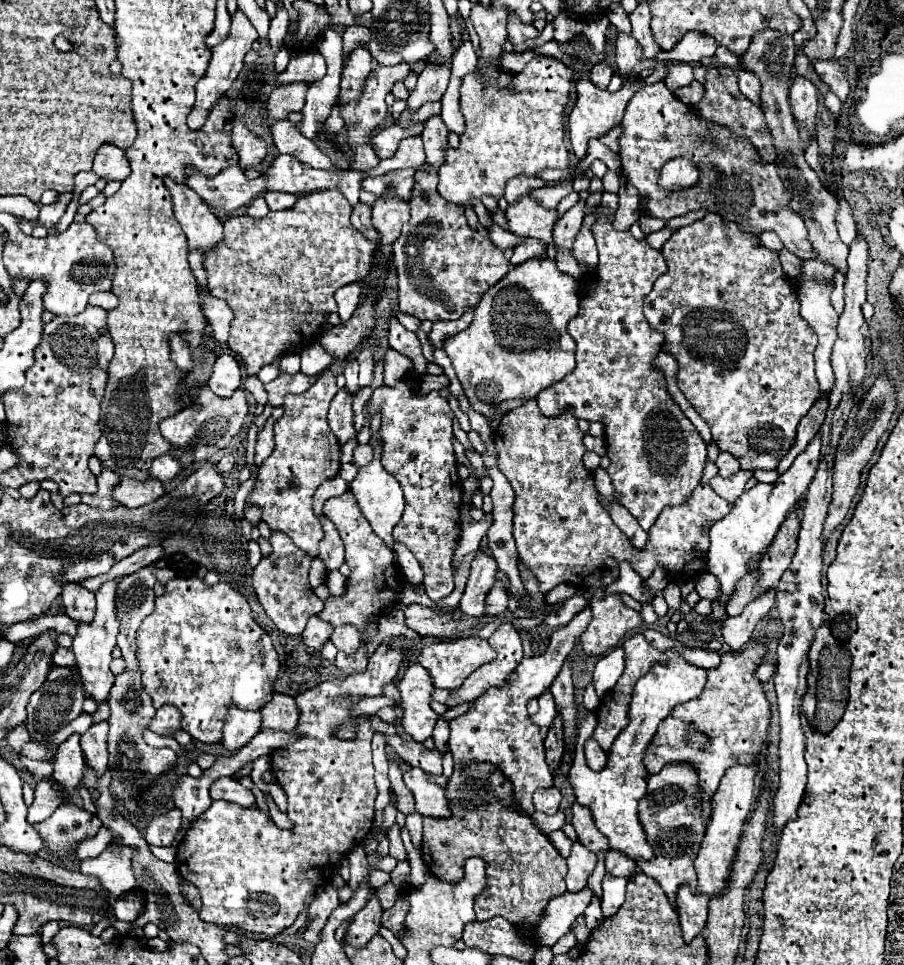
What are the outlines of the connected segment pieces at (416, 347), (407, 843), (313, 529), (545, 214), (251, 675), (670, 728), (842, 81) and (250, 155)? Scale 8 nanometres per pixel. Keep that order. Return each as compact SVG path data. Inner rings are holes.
M391 318L389 326L391 326L391 328L389 328L389 346L391 346L393 350L397 350L399 354L407 356L407 358L413 362L415 370L419 370L419 374L425 372L427 360L425 360L423 354L421 354L421 342L419 342L417 334L405 330L405 328L399 324L397 318Z
M406 827L401 830L401 838L408 853L410 865L410 885L418 888L425 882L426 864L419 848L415 848L411 842L411 837Z
M325 370L307 392L285 396L285 414L275 424L275 450L259 468L259 480L247 496L247 504L261 510L261 520L267 522L271 530L287 534L309 558L317 558L317 546L323 538L321 522L313 514L313 494L319 484L333 478L341 466L339 442L327 426L327 410L335 394L335 376L331 370Z
M529 194L517 198L517 202L509 204L505 210L509 232L525 238L539 238L545 242L553 242L553 226L557 222L557 210L543 208Z
M199 576L167 582L165 594L155 598L153 614L139 626L137 642L139 668L153 706L175 706L181 712L181 728L189 732L193 740L219 744L229 704L235 704L239 710L261 710L273 696L273 684L279 674L277 650L273 648L269 634L253 620L247 600L227 582L207 586Z
M747 642L737 652L721 654L721 664L707 672L707 684L703 692L671 710L671 714L659 724L655 738L643 754L647 772L659 772L667 764L691 764L699 774L699 796L701 796L701 818L707 826L711 818L711 800L719 788L719 782L729 766L735 764L759 764L763 748L767 744L767 728L771 720L769 702L765 698L761 682L755 678L755 670L767 654L767 646L761 642ZM693 726L697 732L709 736L709 744L697 746L687 742L687 728Z
M815 60L813 66L819 78L831 88L831 92L837 94L841 102L845 102L849 96L849 80L843 68L837 64L837 60Z
M233 120L231 144L233 144L235 152L239 154L239 166L241 168L257 166L267 156L265 140L261 136L253 134L241 120Z

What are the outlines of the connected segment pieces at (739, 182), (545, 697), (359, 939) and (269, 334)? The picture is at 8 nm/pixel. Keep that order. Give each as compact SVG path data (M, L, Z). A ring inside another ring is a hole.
M663 82L645 86L633 94L623 116L623 128L625 132L619 140L621 170L627 174L627 180L641 190L641 198L647 198L647 208L655 218L669 220L691 210L707 208L739 224L741 230L753 230L757 234L775 230L785 248L801 260L813 260L817 256L807 240L801 214L789 206L793 194L785 188L775 164L761 164L759 154L755 154L755 148L745 138L737 140L727 128L699 120L693 108L679 102ZM701 132L711 132L713 140L703 140ZM675 156L687 156L699 166L701 174L695 190L667 194L659 188L659 172L663 164Z
M541 694L539 696L539 712L531 716L532 722L535 722L537 726L551 726L553 720L557 716L557 710L555 710L555 702L551 698L551 694Z
M371 894L371 900L367 902L367 906L353 916L353 922L347 928L343 942L347 942L349 946L355 946L355 948L363 948L379 932L381 914L383 914L383 910L377 902L377 896Z
M317 190L301 196L291 210L269 212L265 218L231 216L225 220L225 238L203 256L207 284L213 298L221 298L233 310L229 348L243 364L247 376L257 376L265 364L285 354L299 354L315 342L325 318L337 312L333 294L351 282L363 280L373 264L375 244L359 234L351 222L351 206L339 190Z

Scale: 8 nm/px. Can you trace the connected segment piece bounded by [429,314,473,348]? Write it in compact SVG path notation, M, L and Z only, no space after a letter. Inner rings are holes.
M463 314L463 318L455 320L455 322L435 322L433 324L433 330L429 334L429 340L435 348L441 348L443 346L443 340L453 336L453 334L459 334L461 330L465 330L473 320L473 314Z

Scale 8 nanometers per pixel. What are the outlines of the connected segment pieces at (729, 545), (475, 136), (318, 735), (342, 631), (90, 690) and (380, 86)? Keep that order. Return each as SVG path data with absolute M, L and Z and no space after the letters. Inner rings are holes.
M821 432L815 434L815 438L807 444L807 448L795 458L793 466L785 474L781 474L777 482L757 484L751 490L743 492L735 500L733 510L711 526L711 530L709 530L711 548L709 548L709 558L707 558L707 572L715 574L717 580L721 582L723 600L715 600L713 614L709 616L709 620L725 618L725 600L735 590L737 580L747 574L747 560L753 558L755 554L767 552L769 544L773 542L779 526L783 524L783 520L787 516L787 512L807 492L809 482L813 480L817 466L819 466L819 458L821 458L819 450L821 450Z
M533 58L521 74L505 74L501 68L487 68L479 66L473 74L463 78L461 84L461 112L465 116L465 134L461 136L461 144L457 150L447 148L445 164L439 172L439 194L449 202L471 202L473 198L481 198L485 194L491 194L495 198L501 198L505 192L505 184L509 178L525 174L535 176L539 170L545 168L567 168L569 166L569 150L565 144L565 126L563 126L563 112L565 104L569 102L569 94L575 88L575 72L565 66L563 62L557 62L553 58ZM515 76L521 76L521 90L511 86L511 80ZM487 80L505 80L505 86L495 84L489 86Z
M399 638L387 640L369 658L365 672L351 674L341 682L323 682L317 688L295 696L295 702L301 710L299 726L295 730L301 734L301 738L293 744L287 744L283 750L275 750L275 754L271 754L273 776L287 794L287 816L293 822L293 832L279 830L271 820L267 820L267 816L259 808L243 810L241 806L235 806L231 802L213 802L213 806L199 816L199 822L195 822L191 830L187 830L187 834L177 846L175 864L179 876L185 882L197 886L201 894L203 906L199 916L203 922L219 926L239 926L243 930L263 932L269 936L281 934L295 922L297 914L315 898L315 892L329 882L331 874L337 872L335 866L339 866L339 860L333 860L333 854L351 852L351 848L355 848L371 832L377 798L371 762L373 732L369 728L369 720L365 716L351 718L349 708L365 696L381 696L383 686L397 676L405 652L415 650L419 642L421 638L417 642L401 642ZM353 720L359 722L357 738L339 740L335 736L337 726Z
M337 626L333 636L331 636L331 642L337 646L337 650L345 652L345 654L353 654L357 648L359 648L359 630L355 626Z
M119 578L103 584L97 590L95 618L91 624L79 624L77 636L73 640L73 652L77 658L77 668L81 674L85 696L93 698L97 702L97 706L103 702L109 702L109 690L113 686L113 674L109 670L109 662L111 662L111 652L115 648L115 638L119 634L119 620L115 618L115 586L117 584L119 584Z
M399 64L399 66L377 66L375 72L369 74L367 82L365 82L365 92L361 96L361 100L357 104L341 104L341 116L345 120L345 128L349 134L349 144L353 148L353 166L355 170L371 170L379 164L377 154L371 148L371 132L383 122L383 118L387 116L387 104L385 104L385 96L391 92L393 84L397 80L405 80L405 76L411 72L409 64Z

